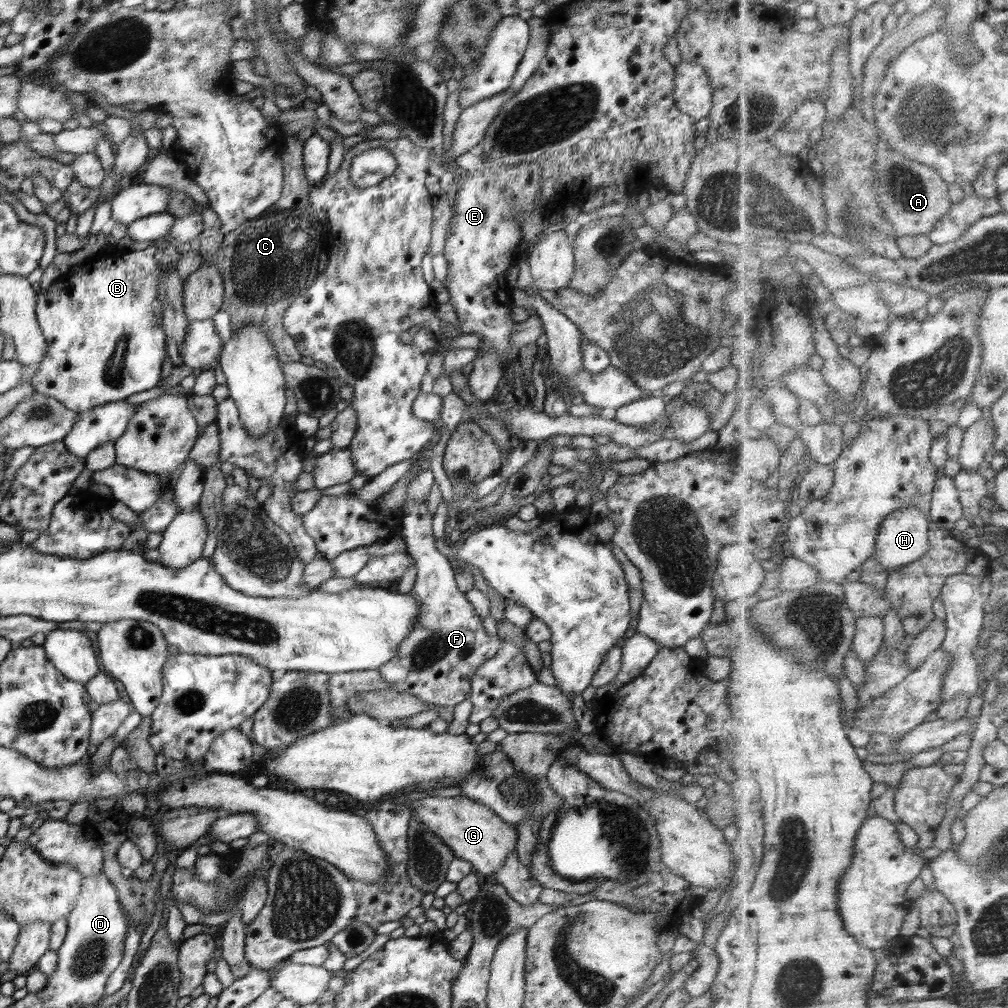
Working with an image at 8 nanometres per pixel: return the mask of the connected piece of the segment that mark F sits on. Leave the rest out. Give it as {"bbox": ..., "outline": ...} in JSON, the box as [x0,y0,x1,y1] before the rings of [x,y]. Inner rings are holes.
{"bbox":[379,501,501,707],"outline":[[[410,501],[403,508],[399,532],[403,536],[406,553],[414,559],[417,577],[411,596],[421,604],[421,613],[417,616],[418,624],[399,644],[397,655],[379,668],[381,677],[396,691],[413,694],[422,702],[453,707],[469,698],[471,678],[479,666],[490,660],[501,647],[498,636],[490,636],[482,625],[483,619],[474,605],[468,600],[455,581],[455,567],[444,554],[437,550],[437,538],[433,535],[433,515],[428,511],[427,501]]]}

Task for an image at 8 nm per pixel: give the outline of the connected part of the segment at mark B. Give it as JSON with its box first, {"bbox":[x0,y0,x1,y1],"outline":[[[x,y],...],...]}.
{"bbox":[31,244,166,414],"outline":[[[152,244],[144,250],[131,250],[121,256],[109,256],[107,252],[99,255],[97,258],[90,258],[84,266],[80,266],[76,272],[66,272],[61,274],[60,278],[54,282],[44,292],[40,292],[36,298],[36,321],[38,327],[42,330],[42,335],[46,340],[46,354],[42,362],[39,362],[38,370],[32,375],[31,385],[35,388],[35,392],[56,398],[68,410],[72,410],[78,414],[92,410],[96,406],[104,406],[105,403],[122,402],[130,398],[136,392],[144,392],[150,390],[154,386],[159,386],[162,379],[161,368],[166,358],[166,336],[164,328],[162,328],[162,308],[160,308],[160,300],[158,300],[158,281],[160,275],[164,271],[163,265],[154,257],[157,246]]]}

